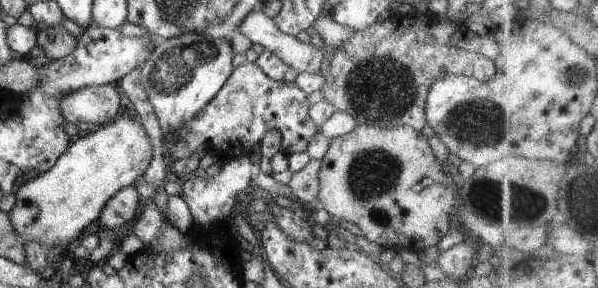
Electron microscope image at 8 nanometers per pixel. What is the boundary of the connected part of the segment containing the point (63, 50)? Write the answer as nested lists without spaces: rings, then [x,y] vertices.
[[[62,25],[37,28],[36,39],[37,47],[43,49],[45,57],[53,60],[71,55],[79,45],[78,37],[71,35]]]

